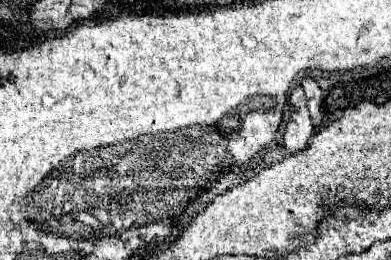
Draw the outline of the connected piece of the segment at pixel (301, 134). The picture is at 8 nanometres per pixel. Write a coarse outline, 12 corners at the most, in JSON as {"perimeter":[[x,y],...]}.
{"perimeter":[[291,91],[285,149],[303,151],[313,137],[305,93]]}

